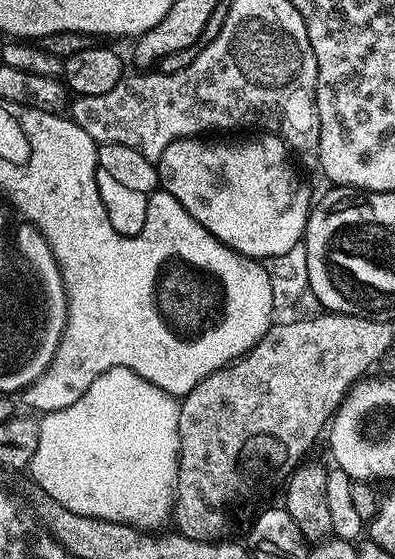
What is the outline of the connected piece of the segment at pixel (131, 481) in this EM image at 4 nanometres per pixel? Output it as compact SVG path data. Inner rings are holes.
M113 367L105 371L93 383L89 383L89 391L73 403L73 407L65 407L61 411L46 414L39 421L39 442L29 466L29 473L35 476L42 492L57 503L61 503L69 511L80 513L86 517L105 517L108 519L135 519L131 517L159 517L170 514L175 499L175 480L179 470L179 401L169 394L161 392L155 385L141 379L133 371L125 367Z

